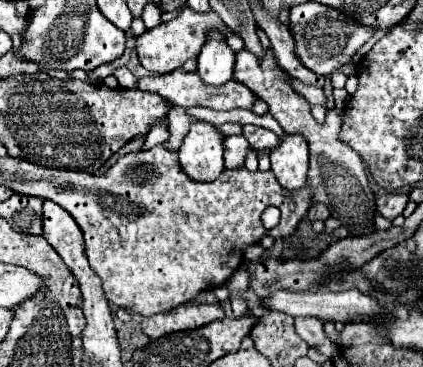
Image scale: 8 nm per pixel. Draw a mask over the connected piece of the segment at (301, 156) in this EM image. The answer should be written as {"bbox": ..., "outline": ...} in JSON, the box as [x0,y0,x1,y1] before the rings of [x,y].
{"bbox":[271,134,309,188],"outline":[[[287,134],[285,140],[271,150],[271,170],[283,188],[301,188],[307,180],[307,168],[309,146],[303,134]]]}

